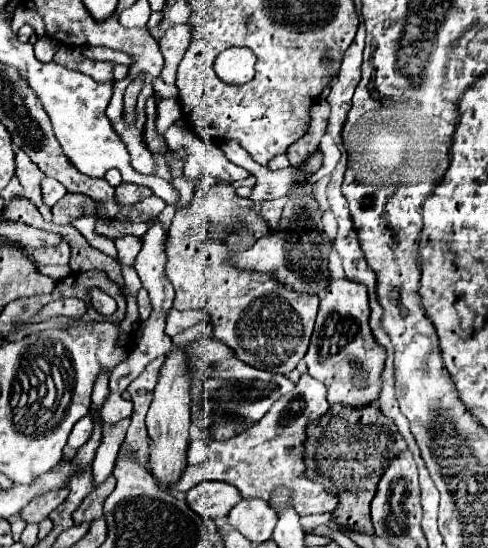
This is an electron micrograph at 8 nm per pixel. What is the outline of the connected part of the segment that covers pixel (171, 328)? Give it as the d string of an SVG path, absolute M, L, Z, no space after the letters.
M171 309L171 313L167 315L167 335L173 337L201 321L205 321L209 315L205 311L175 311Z

